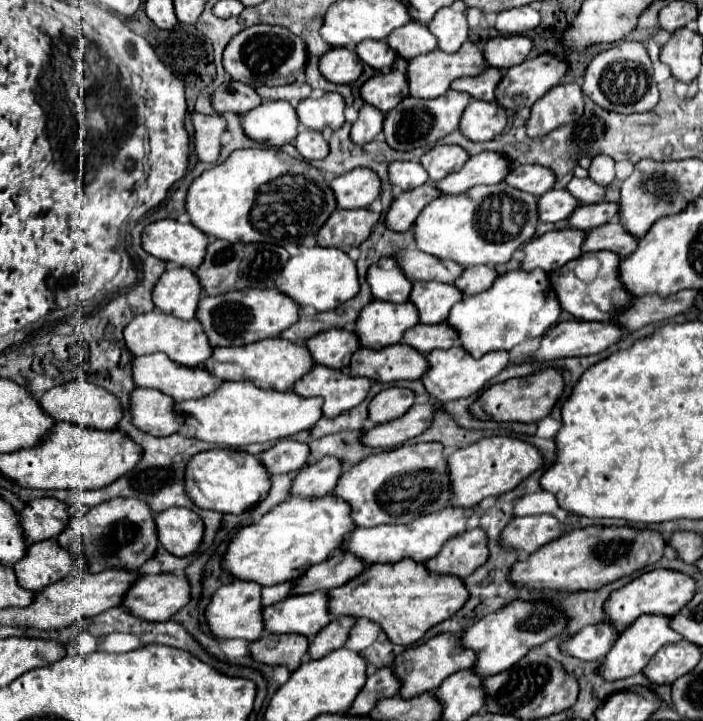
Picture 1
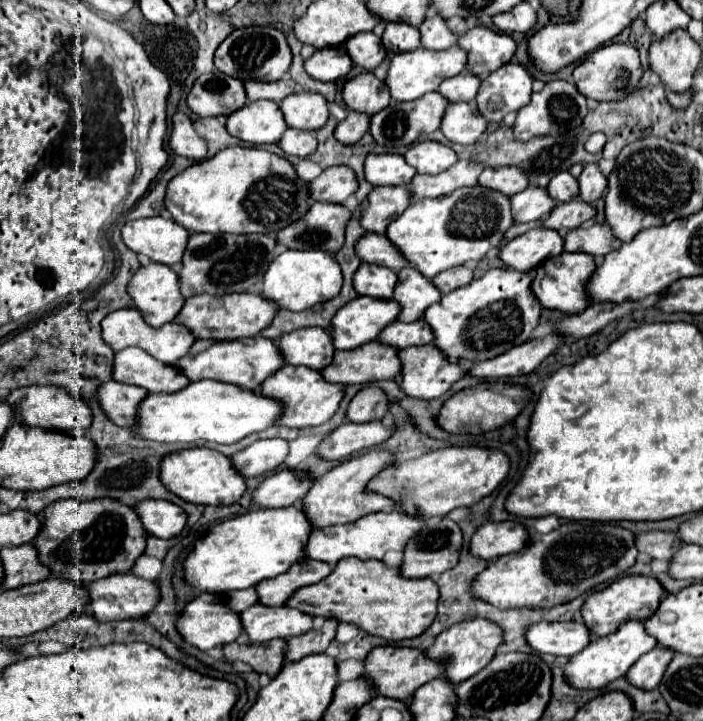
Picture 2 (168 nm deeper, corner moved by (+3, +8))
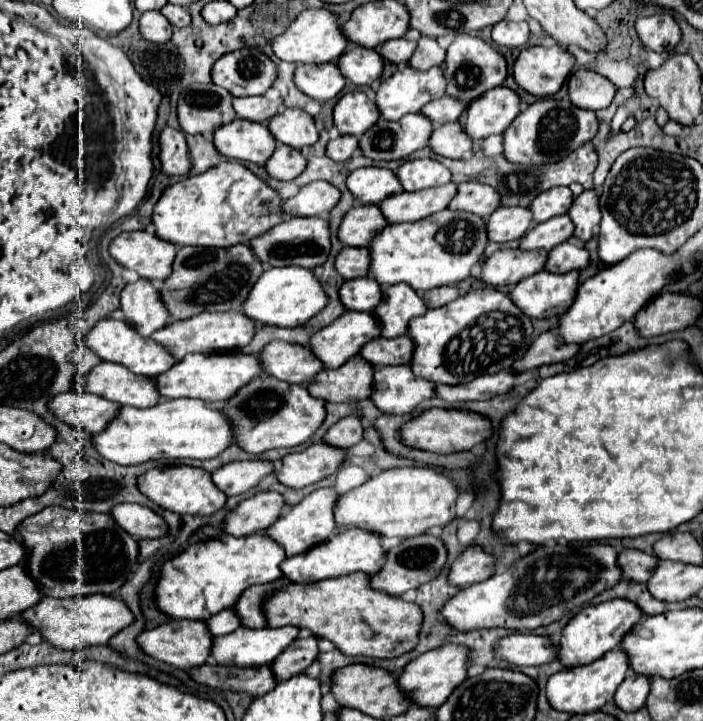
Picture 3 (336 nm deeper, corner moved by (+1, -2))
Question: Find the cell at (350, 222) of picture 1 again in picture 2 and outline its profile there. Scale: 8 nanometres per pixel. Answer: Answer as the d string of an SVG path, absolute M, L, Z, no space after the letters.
M312 202L300 220L276 232L276 240L288 250L322 250L334 254L344 244L344 224L348 218L350 212L340 204Z

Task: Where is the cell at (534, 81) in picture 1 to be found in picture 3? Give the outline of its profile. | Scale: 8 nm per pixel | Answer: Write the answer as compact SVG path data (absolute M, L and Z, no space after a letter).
M496 86L492 90L486 90L486 94L478 96L474 102L468 104L464 114L460 116L460 124L474 140L482 140L492 134L502 134L518 114L520 114L520 96L508 86Z

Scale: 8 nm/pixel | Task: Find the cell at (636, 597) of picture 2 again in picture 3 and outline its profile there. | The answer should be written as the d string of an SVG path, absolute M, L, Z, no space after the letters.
M614 598L608 602L586 606L562 630L558 660L564 666L578 666L602 658L606 652L620 646L622 638L640 622L640 618L642 618L642 610L638 610L634 602L626 602L624 598Z

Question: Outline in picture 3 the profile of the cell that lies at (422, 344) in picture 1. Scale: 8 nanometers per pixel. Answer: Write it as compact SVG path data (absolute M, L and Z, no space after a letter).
M408 334L398 338L374 338L362 350L360 356L372 362L374 366L386 364L408 364L414 354L414 342Z

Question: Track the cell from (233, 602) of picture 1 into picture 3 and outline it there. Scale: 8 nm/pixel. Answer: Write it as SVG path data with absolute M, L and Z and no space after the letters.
M170 620L168 624L160 624L138 636L138 644L142 646L144 652L182 670L190 670L194 666L202 666L204 662L208 662L210 642L214 642L214 636L206 630L206 622L198 620Z

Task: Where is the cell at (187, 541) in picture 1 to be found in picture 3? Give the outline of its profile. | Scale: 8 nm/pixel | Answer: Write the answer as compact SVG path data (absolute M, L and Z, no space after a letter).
M116 506L110 516L122 526L132 538L164 538L168 536L168 524L162 516L146 506Z

